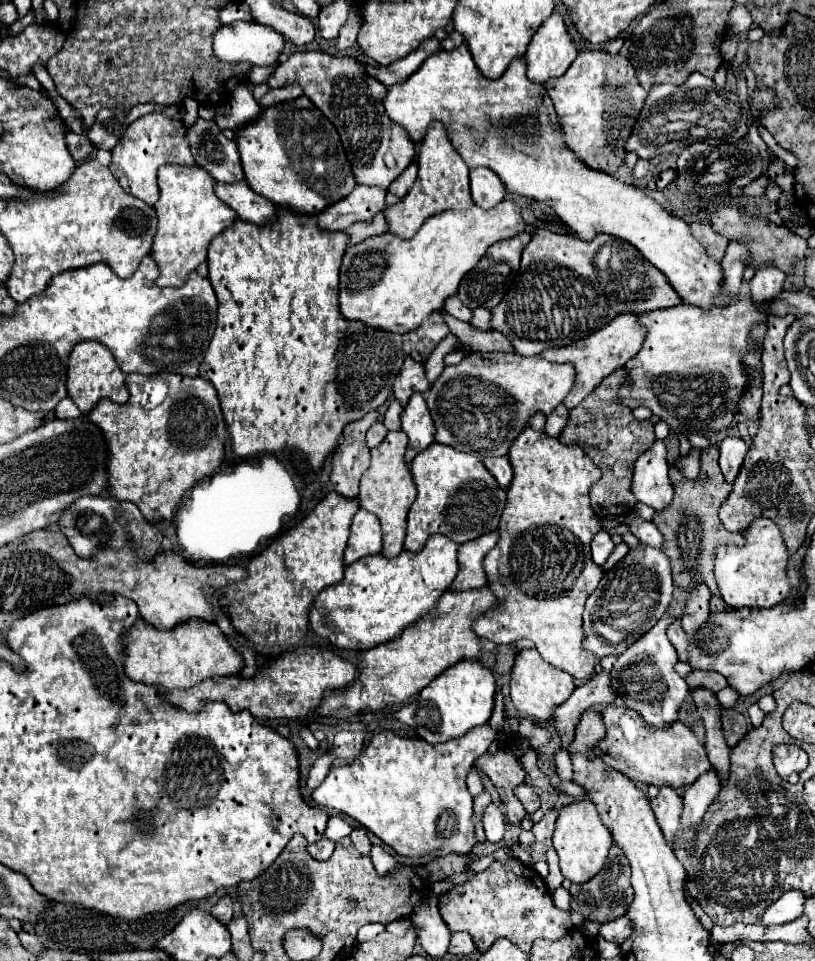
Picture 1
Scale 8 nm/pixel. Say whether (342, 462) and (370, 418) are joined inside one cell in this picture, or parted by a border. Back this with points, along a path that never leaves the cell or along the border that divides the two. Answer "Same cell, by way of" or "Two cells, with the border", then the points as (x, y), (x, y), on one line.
Same cell, by way of (354, 448), (355, 430)

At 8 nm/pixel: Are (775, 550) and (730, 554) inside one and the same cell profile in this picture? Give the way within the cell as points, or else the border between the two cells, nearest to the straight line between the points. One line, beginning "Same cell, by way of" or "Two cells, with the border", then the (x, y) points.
Same cell, by way of (752, 550)

